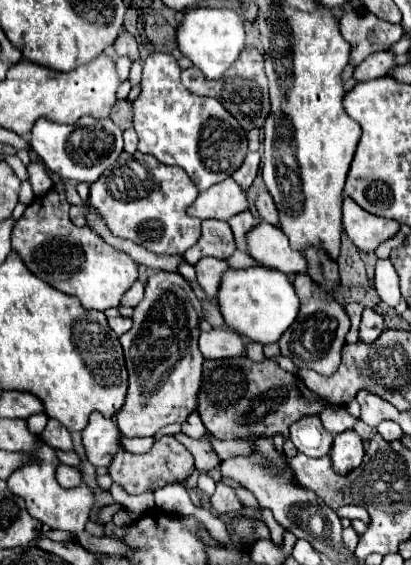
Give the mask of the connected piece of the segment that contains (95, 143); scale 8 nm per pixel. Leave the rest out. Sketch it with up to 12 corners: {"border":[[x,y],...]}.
{"border":[[40,118],[30,146],[54,174],[92,184],[118,160],[110,118]]}

